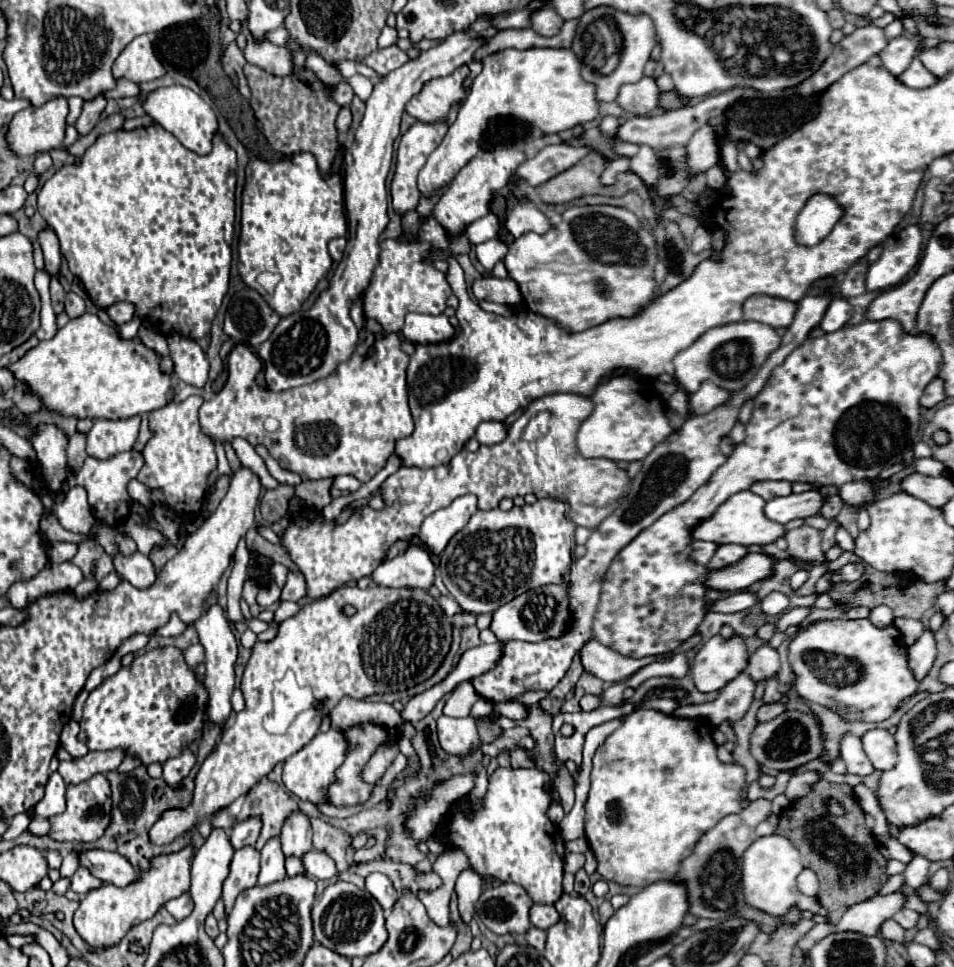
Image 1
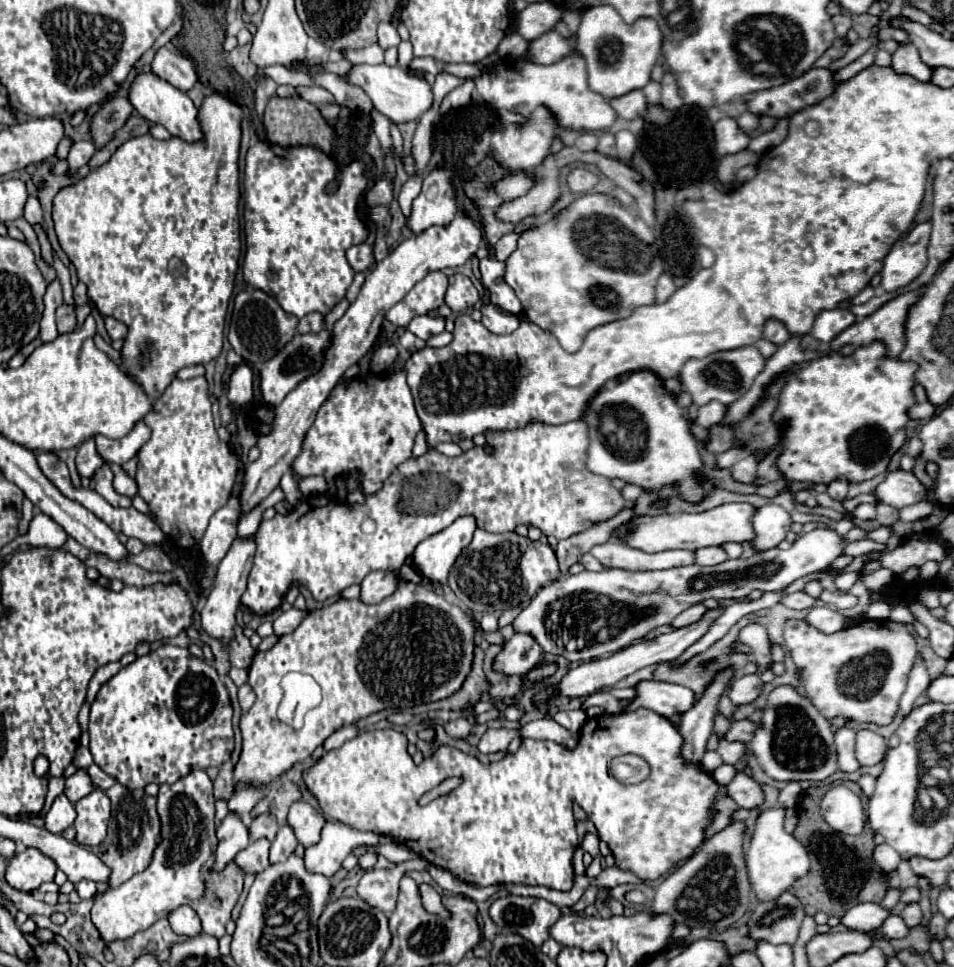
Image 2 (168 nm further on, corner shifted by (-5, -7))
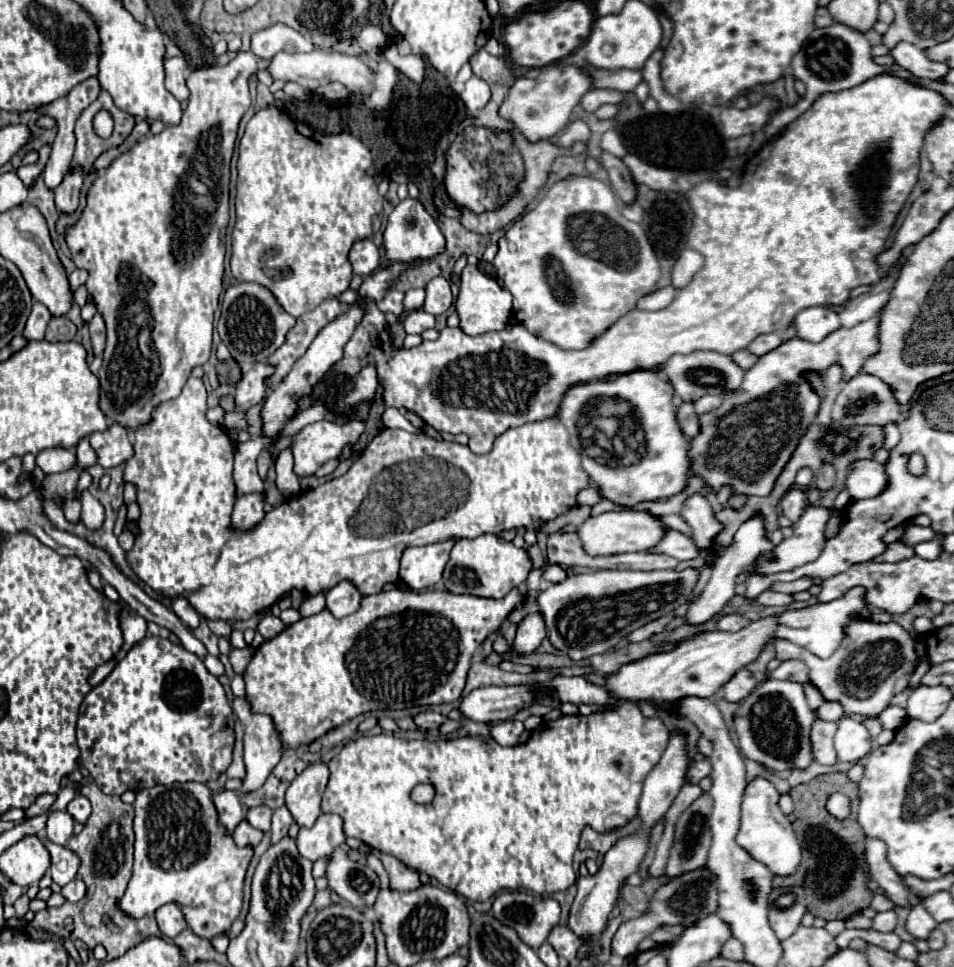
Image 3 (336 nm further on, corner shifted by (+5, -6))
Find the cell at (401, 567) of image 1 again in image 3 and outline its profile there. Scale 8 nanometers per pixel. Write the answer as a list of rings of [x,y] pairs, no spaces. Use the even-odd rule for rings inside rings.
[[[349,580],[339,582],[333,590],[329,590],[327,594],[327,610],[331,610],[331,614],[335,618],[343,618],[347,614],[353,614],[359,610],[361,604],[361,592],[357,590],[357,586]]]

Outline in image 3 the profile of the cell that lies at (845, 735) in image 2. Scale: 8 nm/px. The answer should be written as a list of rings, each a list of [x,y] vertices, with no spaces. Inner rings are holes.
[[[817,720],[813,722],[811,730],[811,746],[813,746],[813,758],[819,764],[837,764],[837,752],[833,746],[833,736],[837,732],[837,722],[825,722]]]

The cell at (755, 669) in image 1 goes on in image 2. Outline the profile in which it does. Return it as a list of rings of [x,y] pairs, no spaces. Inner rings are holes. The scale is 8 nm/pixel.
[[[759,623],[745,625],[745,627],[739,631],[739,641],[751,649],[753,657],[757,659],[759,673],[761,673],[767,665],[773,663],[773,659],[771,659],[771,641],[769,641],[767,631],[765,631],[763,625],[759,625]]]

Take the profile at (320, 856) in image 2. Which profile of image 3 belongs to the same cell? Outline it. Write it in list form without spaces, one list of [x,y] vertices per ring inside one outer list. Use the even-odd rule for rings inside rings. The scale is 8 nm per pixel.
[[[321,814],[313,828],[301,828],[297,836],[299,854],[311,862],[333,854],[341,844],[345,844],[345,832],[337,814]]]

